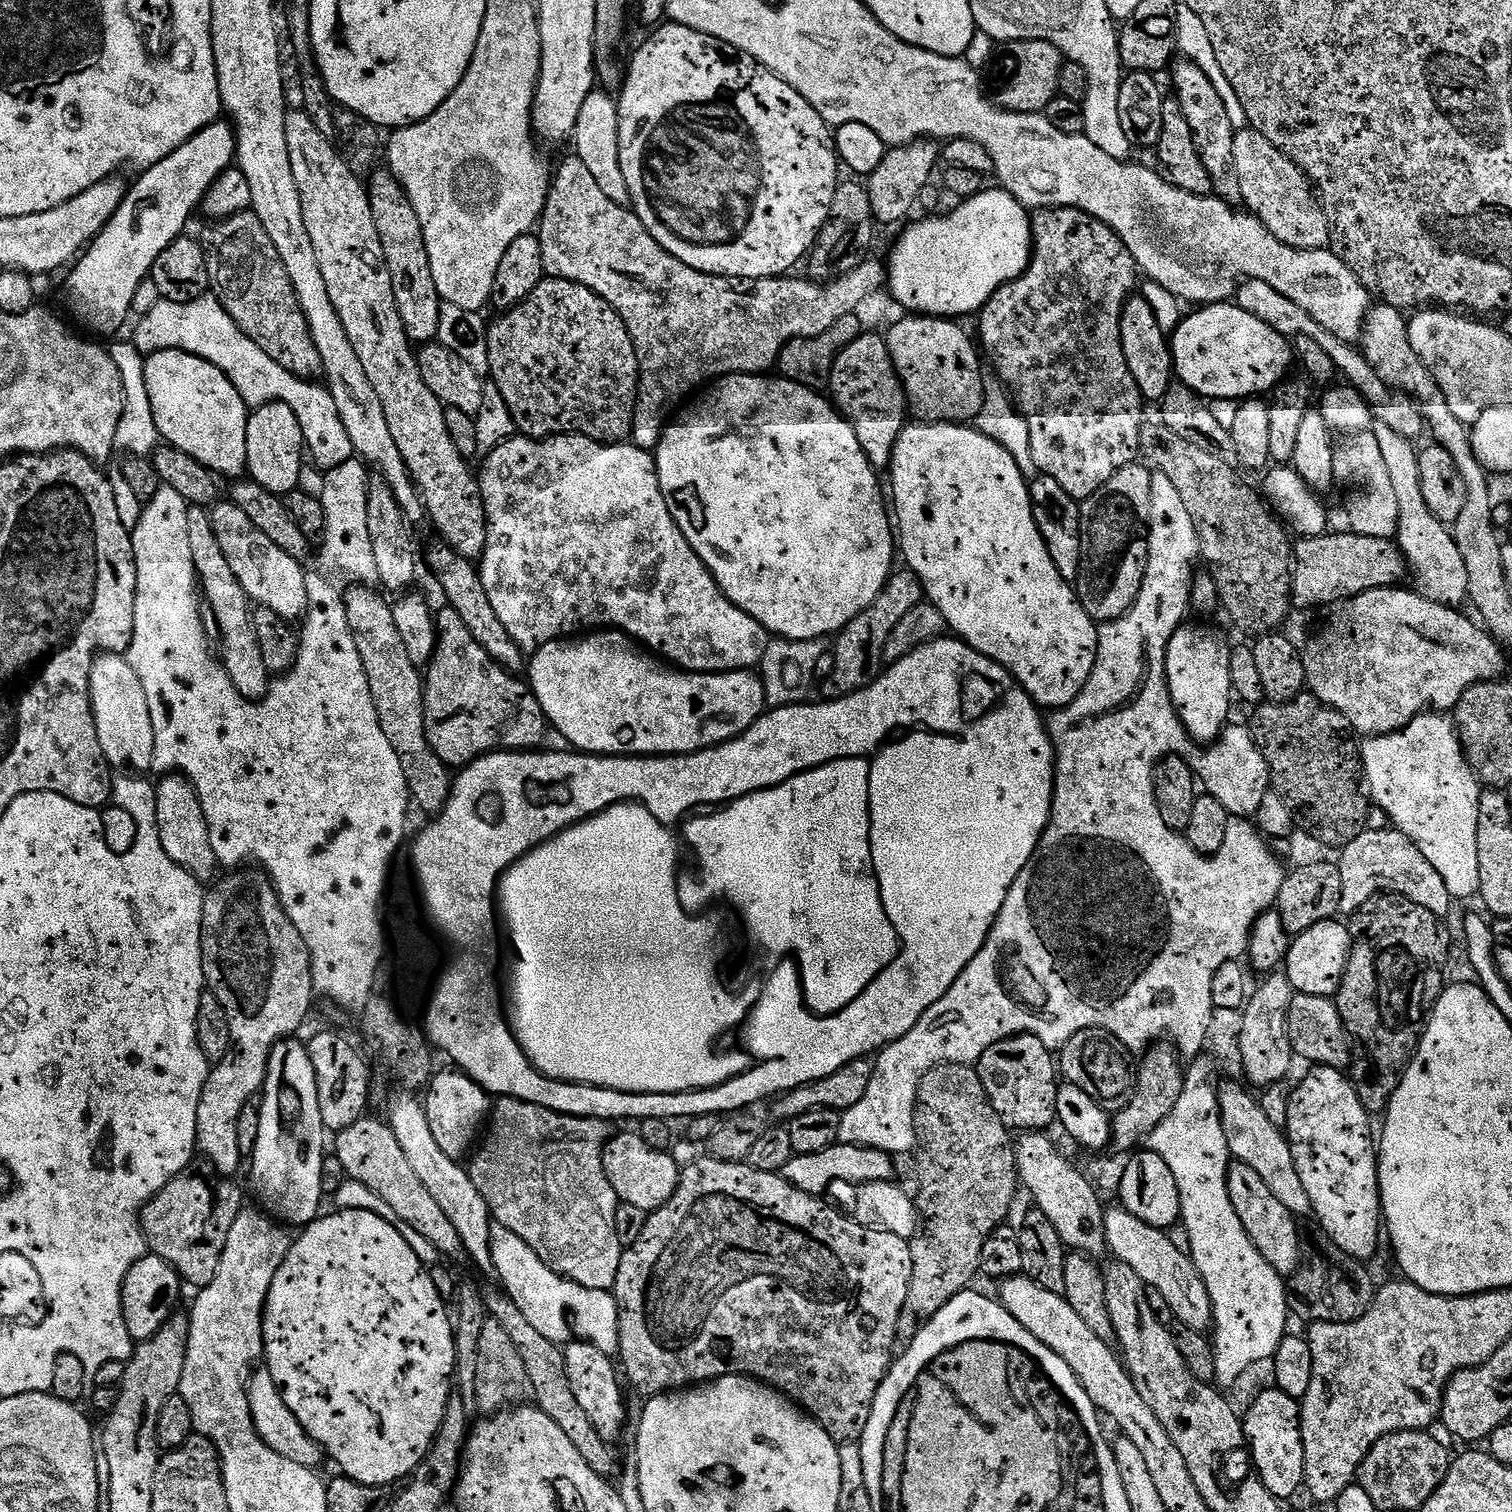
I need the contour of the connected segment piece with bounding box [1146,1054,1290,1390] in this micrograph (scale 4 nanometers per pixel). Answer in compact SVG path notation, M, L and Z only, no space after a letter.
M1201 1054L1195 1057L1185 1067L1182 1094L1178 1094L1178 1102L1174 1102L1174 1110L1170 1110L1170 1114L1166 1114L1166 1118L1162 1118L1162 1122L1158 1122L1156 1129L1148 1135L1146 1148L1147 1151L1158 1154L1158 1158L1162 1158L1166 1166L1170 1166L1170 1174L1174 1174L1174 1182L1178 1182L1180 1220L1182 1225L1184 1224L1182 1232L1186 1237L1186 1251L1192 1257L1202 1282L1206 1284L1206 1294L1210 1294L1212 1303L1210 1339L1216 1350L1215 1383L1221 1389L1228 1390L1231 1384L1238 1383L1255 1364L1260 1364L1263 1360L1264 1363L1271 1361L1276 1355L1278 1346L1289 1331L1290 1313L1285 1277L1278 1275L1274 1266L1270 1266L1270 1262L1266 1262L1266 1258L1258 1254L1254 1242L1250 1242L1250 1234L1246 1234L1246 1226L1242 1226L1238 1214L1234 1214L1234 1202L1230 1202L1228 1189L1230 1153L1226 1134L1222 1130L1216 1093L1218 1087L1216 1060L1208 1055Z

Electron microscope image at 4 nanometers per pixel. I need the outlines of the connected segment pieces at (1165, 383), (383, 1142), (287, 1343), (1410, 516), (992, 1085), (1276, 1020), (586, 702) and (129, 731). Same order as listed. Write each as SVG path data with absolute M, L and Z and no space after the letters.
M1139 294L1128 297L1123 310L1120 311L1120 333L1122 350L1126 354L1126 366L1130 366L1130 374L1134 374L1134 382L1138 382L1138 390L1145 401L1163 400L1174 383L1172 346L1166 332L1164 336L1164 328L1156 317L1155 306L1146 297Z
M365 1118L354 1122L354 1126L346 1126L346 1130L335 1133L336 1160L344 1167L344 1176L354 1182L362 1182L366 1190L374 1190L394 1214L406 1226L418 1230L422 1238L430 1238L434 1246L440 1251L441 1257L465 1255L462 1238L458 1238L458 1230L454 1230L450 1218L446 1218L438 1202L428 1191L426 1186L418 1179L418 1173L410 1167L398 1138L394 1138L394 1130L383 1119L371 1120Z
M342 1208L333 1211L333 1216L321 1215L303 1229L300 1237L292 1240L292 1249L286 1254L282 1266L278 1266L278 1274L274 1274L274 1282L270 1282L268 1300L264 1303L264 1355L263 1363L268 1369L270 1378L274 1378L274 1386L282 1394L282 1402L298 1418L302 1430L314 1438L324 1449L327 1459L340 1464L339 1471L349 1480L357 1480L363 1484L392 1486L395 1480L411 1477L416 1468L432 1449L432 1441L440 1429L440 1423L446 1410L446 1402L454 1388L453 1376L456 1371L456 1351L454 1350L454 1334L452 1333L453 1317L446 1305L445 1297L434 1290L432 1273L410 1250L406 1238L398 1234L395 1224L386 1222L386 1218L378 1218L378 1214L370 1214L370 1210L350 1210Z
M1385 424L1377 425L1374 433L1398 500L1400 521L1394 539L1404 555L1407 571L1416 579L1415 591L1439 604L1463 605L1468 594L1466 562L1462 562L1462 554L1458 550L1449 525L1438 522L1438 518L1430 514L1426 498L1422 498L1422 478L1418 478L1417 445Z
M1011 1036L1002 1042L994 1042L986 1054L975 1065L980 1075L982 1086L1004 1125L1016 1134L1044 1132L1051 1124L1057 1123L1056 1107L1058 1106L1058 1064L1054 1059L1053 1049L1047 1048L1037 1036Z
M1271 973L1265 980L1257 991L1255 989L1251 993L1245 1004L1238 1032L1238 1052L1249 1080L1247 1083L1258 1086L1257 1089L1260 1090L1281 1083L1292 1066L1292 1060L1294 1061L1292 1043L1289 1040L1288 1016L1290 1002L1296 994L1285 973Z
M596 630L579 638L550 642L531 657L530 672L531 668L530 687L542 706L547 723L559 730L573 749L584 754L687 756L690 752L714 748L741 736L766 711L764 681L755 671L677 670L665 666L653 653L619 630Z
M123 655L97 656L90 670L90 698L94 726L98 726L98 742L102 742L102 754L108 763L116 770L151 773L154 762L154 722L150 722L150 702L146 702L146 690L142 690L138 674L134 674Z

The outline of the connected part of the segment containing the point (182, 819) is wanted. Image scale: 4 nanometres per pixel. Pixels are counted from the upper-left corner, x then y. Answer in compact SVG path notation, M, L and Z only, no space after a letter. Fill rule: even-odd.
M168 774L161 780L164 781L156 784L156 825L158 838L162 838L162 850L166 850L171 860L197 880L211 881L217 875L218 865L210 846L210 830L206 826L206 814L202 814L202 802L196 787L179 774Z

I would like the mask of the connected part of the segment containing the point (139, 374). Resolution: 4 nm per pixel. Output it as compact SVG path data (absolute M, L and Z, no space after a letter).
M205 294L199 296L194 302L172 303L169 300L161 300L150 310L147 315L139 319L140 323L134 334L134 344L142 352L139 352L132 344L111 345L110 351L114 358L114 366L118 366L118 374L124 383L124 409L122 418L118 422L118 434L116 440L119 451L128 456L151 457L157 448L161 447L162 437L158 426L154 422L154 410L150 406L150 394L146 394L146 378L144 377L144 361L146 356L153 352L161 352L164 349L178 349L182 352L194 354L203 360L217 366L234 384L238 394L250 410L261 408L261 406L271 403L282 403L290 406L294 411L294 416L302 429L305 447L309 452L313 465L319 471L328 471L340 466L343 462L353 459L355 452L350 434L346 434L346 428L342 425L342 420L338 418L338 410L334 403L333 396L328 392L327 387L321 383L304 380L299 376L290 374L284 367L279 366L253 339L242 334L240 327L225 312L225 308L218 302L216 296Z

